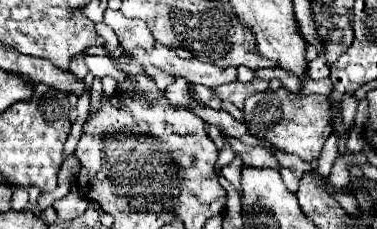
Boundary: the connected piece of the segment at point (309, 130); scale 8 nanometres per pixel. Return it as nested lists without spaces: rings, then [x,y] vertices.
[[[287,89],[255,93],[245,101],[245,125],[253,137],[267,139],[285,153],[299,155],[303,161],[319,157],[327,137],[333,133],[331,105],[327,95],[295,95]]]

